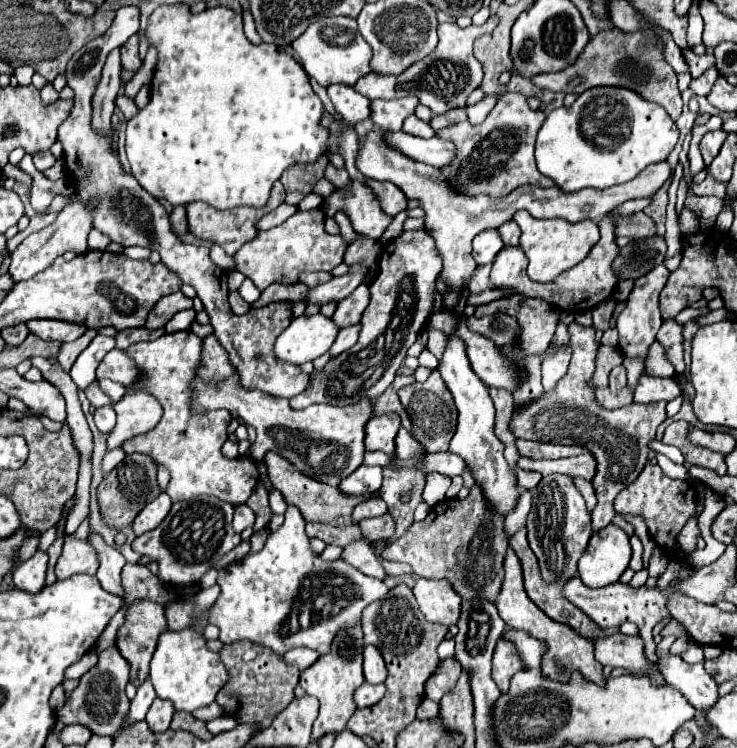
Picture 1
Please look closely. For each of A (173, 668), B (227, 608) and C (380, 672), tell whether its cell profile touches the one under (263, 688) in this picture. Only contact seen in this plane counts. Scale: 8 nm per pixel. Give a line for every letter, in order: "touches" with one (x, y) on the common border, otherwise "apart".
A: touches (227, 675)
B: touches (255, 643)
C: apart

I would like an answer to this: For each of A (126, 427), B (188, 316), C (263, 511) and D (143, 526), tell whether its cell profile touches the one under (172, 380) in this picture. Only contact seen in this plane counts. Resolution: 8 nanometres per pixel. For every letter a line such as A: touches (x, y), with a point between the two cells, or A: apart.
A: touches (158, 420)
B: touches (178, 331)
C: touches (252, 490)
D: touches (169, 496)

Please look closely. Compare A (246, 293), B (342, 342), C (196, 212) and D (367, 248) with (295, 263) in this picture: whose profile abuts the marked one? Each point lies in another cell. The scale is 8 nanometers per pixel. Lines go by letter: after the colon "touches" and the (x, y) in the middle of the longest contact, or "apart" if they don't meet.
A: touches (253, 282)
B: apart
C: touches (246, 242)
D: touches (344, 253)

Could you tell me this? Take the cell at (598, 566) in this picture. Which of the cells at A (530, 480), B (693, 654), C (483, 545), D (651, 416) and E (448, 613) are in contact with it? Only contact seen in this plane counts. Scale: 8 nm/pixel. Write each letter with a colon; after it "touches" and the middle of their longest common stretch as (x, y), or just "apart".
A: apart
B: apart
C: apart
D: touches (603, 527)
E: apart

